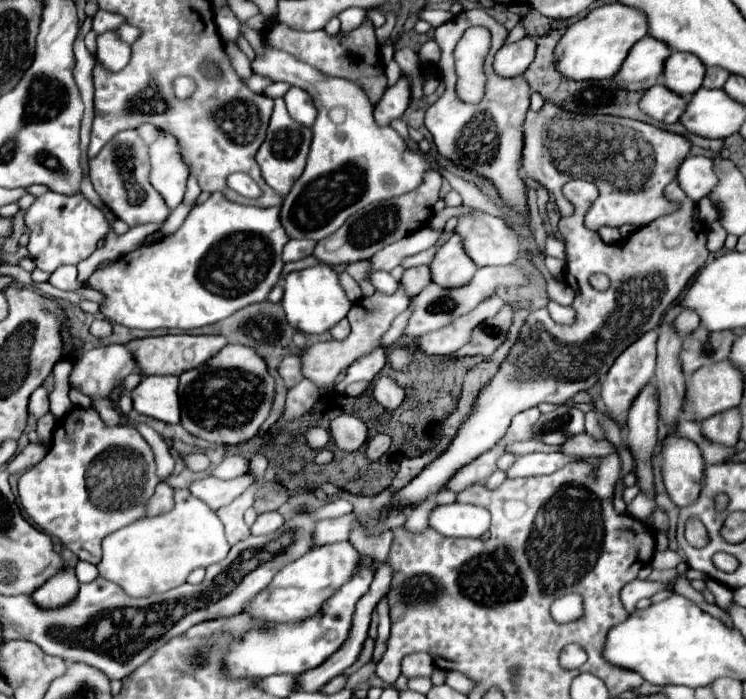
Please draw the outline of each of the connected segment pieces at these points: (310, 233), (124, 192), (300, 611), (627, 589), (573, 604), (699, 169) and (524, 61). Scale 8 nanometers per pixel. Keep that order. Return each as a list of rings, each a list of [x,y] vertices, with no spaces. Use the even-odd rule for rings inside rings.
[[[266,46],[264,56],[252,62],[252,70],[274,82],[288,82],[306,90],[318,108],[308,164],[284,198],[280,212],[282,226],[290,238],[322,240],[336,232],[356,210],[414,190],[422,182],[422,174],[430,170],[424,156],[410,152],[394,128],[376,126],[368,96],[354,82],[322,76],[312,66],[270,46]],[[334,108],[342,108],[342,124],[330,118]]]
[[[136,130],[118,132],[100,150],[100,154],[94,160],[90,160],[90,180],[94,184],[96,194],[112,210],[112,214],[118,220],[126,222],[128,226],[164,222],[168,212],[170,212],[168,206],[164,204],[162,196],[148,182],[148,170],[150,170],[148,146],[140,140]]]
[[[346,540],[312,548],[310,552],[306,552],[306,556],[294,560],[294,564],[286,564],[286,568],[282,568],[282,572],[274,576],[270,588],[258,592],[258,596],[250,600],[244,612],[256,620],[274,620],[274,622],[296,622],[308,618],[320,610],[322,602],[330,598],[334,590],[338,590],[346,580],[350,580],[350,576],[358,566],[358,560],[360,554]]]
[[[632,580],[632,584],[626,584],[620,592],[620,598],[622,598],[622,604],[628,612],[634,612],[636,610],[636,602],[642,600],[642,598],[650,598],[652,594],[664,590],[662,584],[658,582],[650,582],[650,580]]]
[[[576,594],[562,596],[552,604],[552,618],[560,624],[576,620],[580,616],[582,616],[582,600]]]
[[[688,156],[678,170],[678,182],[694,202],[702,200],[710,194],[710,188],[718,184],[718,176],[714,176],[714,160],[708,156]]]
[[[522,38],[514,44],[506,44],[496,52],[494,72],[506,78],[520,76],[534,60],[534,54],[536,54],[536,44],[532,38]]]

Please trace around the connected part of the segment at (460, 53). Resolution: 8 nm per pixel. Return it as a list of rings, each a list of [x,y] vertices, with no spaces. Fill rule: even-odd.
[[[482,26],[468,28],[454,50],[458,72],[456,92],[464,102],[478,102],[484,94],[482,62],[486,54],[488,54],[488,30]]]

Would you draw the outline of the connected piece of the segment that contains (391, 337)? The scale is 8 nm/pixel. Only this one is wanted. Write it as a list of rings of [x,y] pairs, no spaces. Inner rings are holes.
[[[409,306],[406,311],[394,319],[390,329],[382,337],[381,342],[384,347],[393,345],[399,339],[399,337],[403,335],[404,328],[408,323],[408,318],[410,317],[411,313],[412,306]]]

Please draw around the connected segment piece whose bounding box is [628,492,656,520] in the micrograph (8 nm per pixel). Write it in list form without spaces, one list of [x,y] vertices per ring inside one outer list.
[[[642,492],[632,500],[632,504],[628,504],[628,514],[632,516],[632,518],[636,518],[636,520],[640,520],[640,518],[646,518],[652,510],[654,510],[654,502],[650,502]]]

